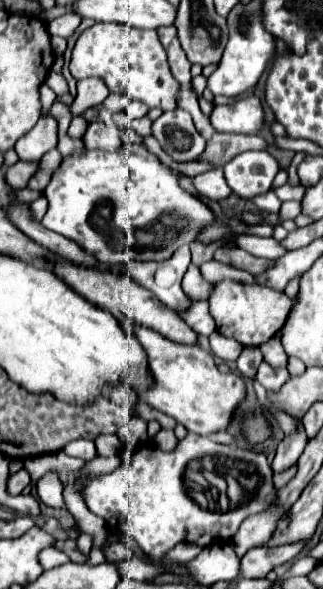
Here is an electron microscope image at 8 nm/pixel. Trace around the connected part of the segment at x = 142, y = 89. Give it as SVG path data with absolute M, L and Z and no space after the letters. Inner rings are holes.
M94 24L92 28L84 30L74 46L70 72L76 80L82 78L102 78L110 92L128 94L134 100L148 104L150 108L174 110L176 108L176 94L178 82L174 80L166 52L158 40L154 30L138 30L130 28L128 24Z

